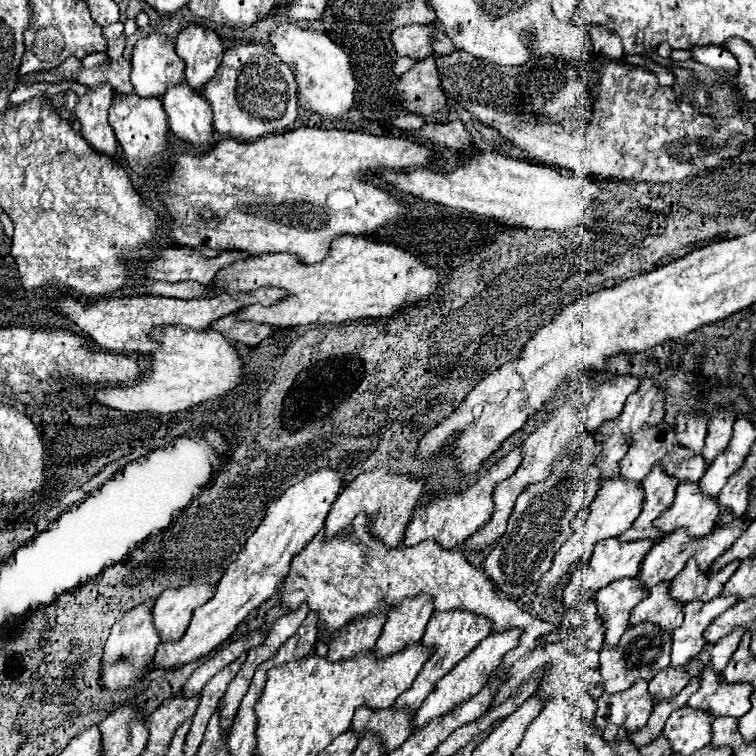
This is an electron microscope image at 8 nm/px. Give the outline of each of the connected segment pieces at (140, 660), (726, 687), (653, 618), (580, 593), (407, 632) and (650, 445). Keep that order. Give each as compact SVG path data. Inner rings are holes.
M154 599L146 601L130 611L126 611L112 627L112 633L106 641L104 647L104 655L102 655L102 681L104 687L110 691L116 689L128 689L128 691L136 691L140 679L144 677L144 671L150 665L150 659L154 657L154 651L160 643L160 633L156 631L154 623L152 623L152 607L154 607Z
M706 667L700 675L700 689L690 697L688 705L710 711L714 717L742 717L750 711L752 693L754 689L750 683L726 683L720 673Z
M660 583L652 587L650 595L632 609L630 625L650 621L650 623L658 623L668 631L674 631L684 619L682 607L684 607L682 603L676 603L670 597L670 583Z
M664 537L660 539L638 539L638 541L630 541L630 543L620 543L618 539L602 539L596 543L594 547L594 555L592 555L592 561L588 565L582 565L578 567L574 573L572 573L572 579L570 583L566 585L564 589L564 597L562 597L562 603L564 607L574 607L578 603L584 603L586 599L594 597L594 593L606 585L610 585L612 581L618 581L618 579L624 579L624 577L636 577L638 571L640 571L640 563L642 559L648 555L648 551L658 543L662 541Z
M430 595L404 599L400 605L392 607L392 611L388 611L388 621L382 629L382 635L376 641L376 655L386 657L400 651L400 647L408 643L420 641L432 613L434 603Z
M658 423L646 431L636 431L634 433L634 443L630 447L630 451L626 453L626 457L622 459L620 465L620 475L634 479L634 481L642 481L646 473L650 473L654 463L662 463L664 471L668 471L670 475L682 479L690 479L690 481L700 481L708 469L708 461L704 459L702 453L692 451L690 447L684 447L682 443L678 443L674 427L668 423Z

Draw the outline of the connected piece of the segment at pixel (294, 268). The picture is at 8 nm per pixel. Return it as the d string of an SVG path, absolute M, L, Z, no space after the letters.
M340 235L330 243L330 251L326 259L304 265L298 263L292 255L258 255L258 257L246 257L242 261L236 261L230 267L224 267L218 271L210 287L214 291L226 293L240 293L240 291L252 291L258 287L282 287L288 291L288 297L280 299L278 303L270 307L258 307L250 305L238 311L238 319L248 323L264 323L274 327L296 327L296 325L310 325L310 323L346 323L354 319L378 319L388 317L394 311L398 311L402 305L418 301L428 297L438 285L438 273L426 265L422 265L414 255L402 251L400 247L386 245L386 243L374 243L366 237L354 237L354 235Z

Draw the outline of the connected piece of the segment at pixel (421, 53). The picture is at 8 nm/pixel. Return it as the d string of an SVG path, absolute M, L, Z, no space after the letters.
M408 25L408 27L396 29L390 35L396 57L412 57L416 61L426 59L432 53L432 47L430 47L432 29L434 29L432 25Z

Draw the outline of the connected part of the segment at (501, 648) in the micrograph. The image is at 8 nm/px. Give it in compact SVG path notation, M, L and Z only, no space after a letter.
M506 629L506 631L500 631L500 633L492 633L490 637L482 639L478 643L478 647L474 647L474 651L470 651L470 655L466 655L450 673L446 673L438 683L436 687L432 689L432 693L424 699L424 703L420 705L420 709L416 711L416 717L414 717L414 731L418 731L418 727L426 725L430 719L436 719L436 717L442 717L446 711L452 711L452 707L456 707L458 703L470 699L472 695L476 695L476 691L480 691L486 683L486 679L496 671L496 667L502 663L502 657L518 647L518 639L520 639L522 631L520 629Z

